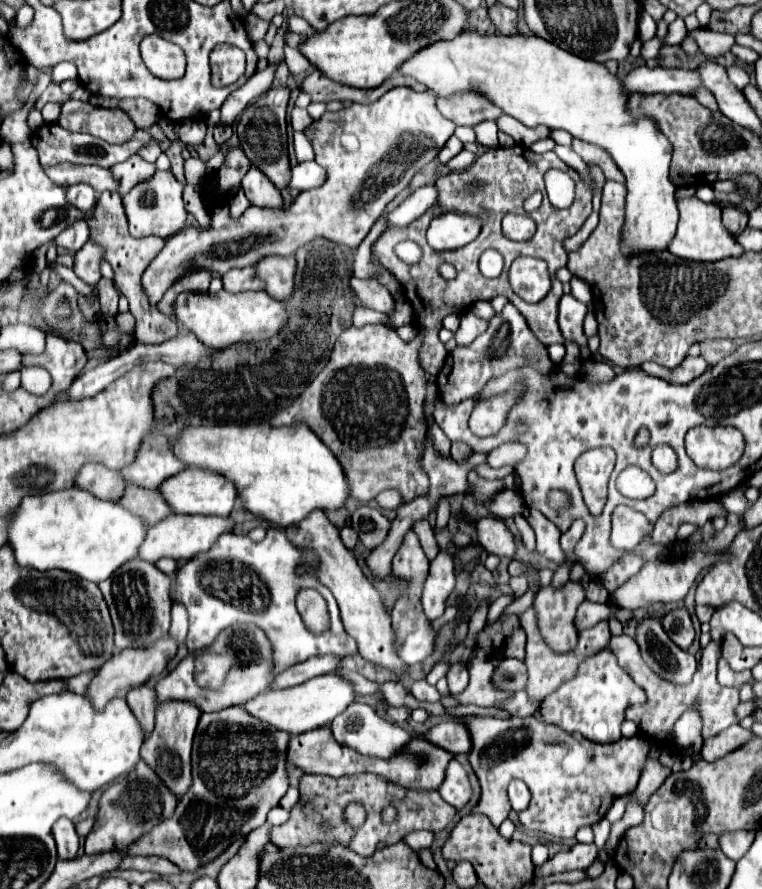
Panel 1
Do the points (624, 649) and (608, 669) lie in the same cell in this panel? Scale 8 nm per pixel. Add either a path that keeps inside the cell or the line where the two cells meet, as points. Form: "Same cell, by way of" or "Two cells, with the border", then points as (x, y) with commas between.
Two cells, with the border (609, 645), (612, 647), (613, 655), (616, 655), (617, 663), (628, 672), (632, 680), (640, 688), (644, 689)

